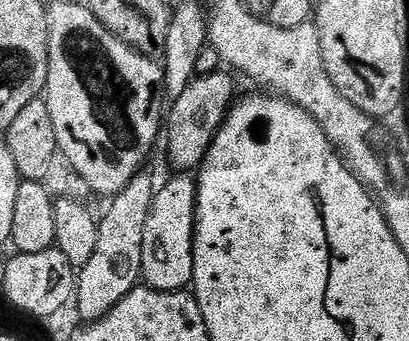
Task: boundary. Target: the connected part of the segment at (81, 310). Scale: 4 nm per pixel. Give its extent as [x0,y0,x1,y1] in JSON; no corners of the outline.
[74,169,156,322]

